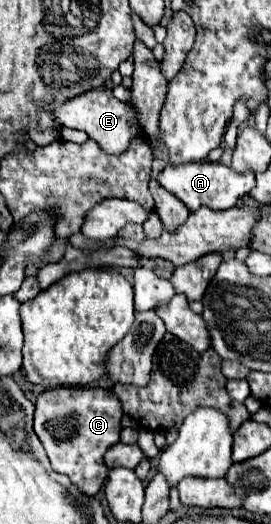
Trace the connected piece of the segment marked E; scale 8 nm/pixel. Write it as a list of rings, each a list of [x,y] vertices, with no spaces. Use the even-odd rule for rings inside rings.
[[[99,87],[99,89],[91,89],[85,91],[73,99],[67,101],[51,101],[51,103],[43,103],[43,109],[63,127],[69,129],[79,129],[85,131],[93,141],[99,143],[99,147],[103,147],[107,153],[121,153],[125,147],[129,147],[129,141],[137,135],[141,135],[141,127],[137,123],[137,119],[133,117],[133,111],[129,109],[129,105],[117,101],[111,93],[111,89],[107,87]]]

